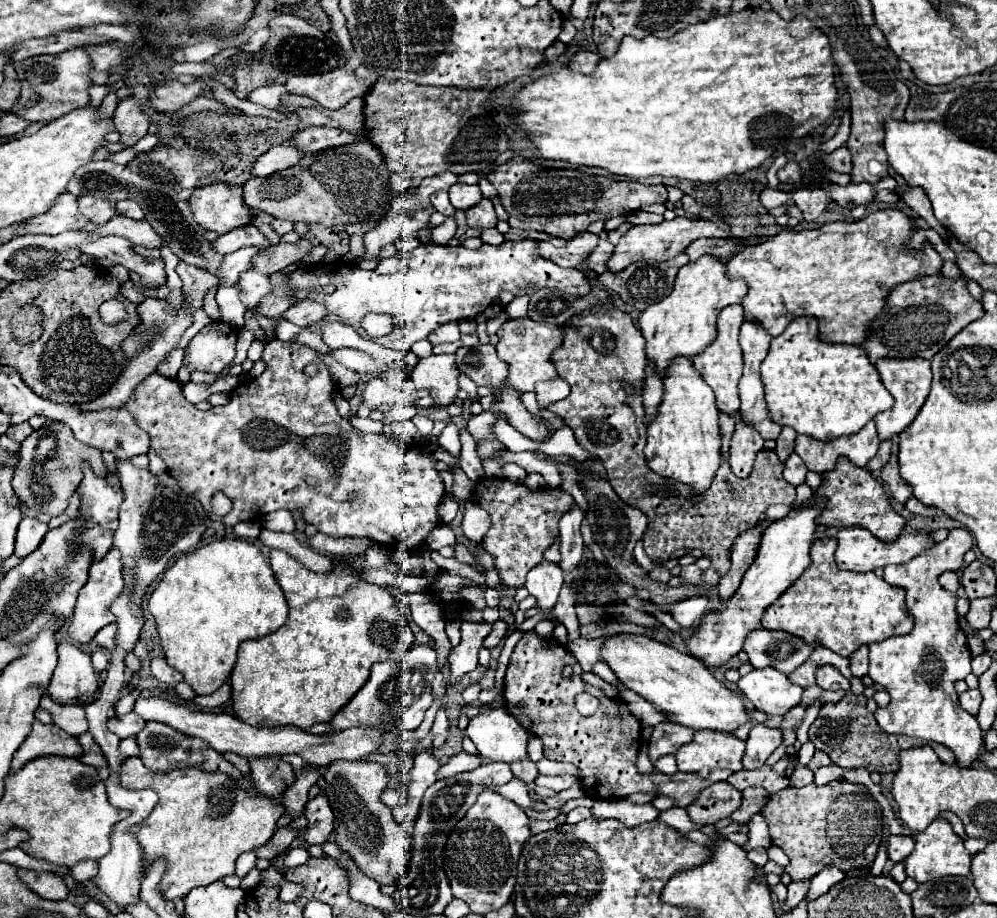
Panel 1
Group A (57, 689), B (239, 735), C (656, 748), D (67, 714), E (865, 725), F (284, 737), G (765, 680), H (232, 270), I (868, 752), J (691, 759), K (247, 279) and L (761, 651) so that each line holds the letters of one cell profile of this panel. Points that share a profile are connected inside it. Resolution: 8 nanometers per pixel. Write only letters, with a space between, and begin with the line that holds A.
A
B F
C
D
E I
G
H
J
K
L

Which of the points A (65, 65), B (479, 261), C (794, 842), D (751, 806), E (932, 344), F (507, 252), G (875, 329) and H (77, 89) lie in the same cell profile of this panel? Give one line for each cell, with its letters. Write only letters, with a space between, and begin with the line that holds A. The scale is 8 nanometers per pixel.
A H
B F
C
D
E G

